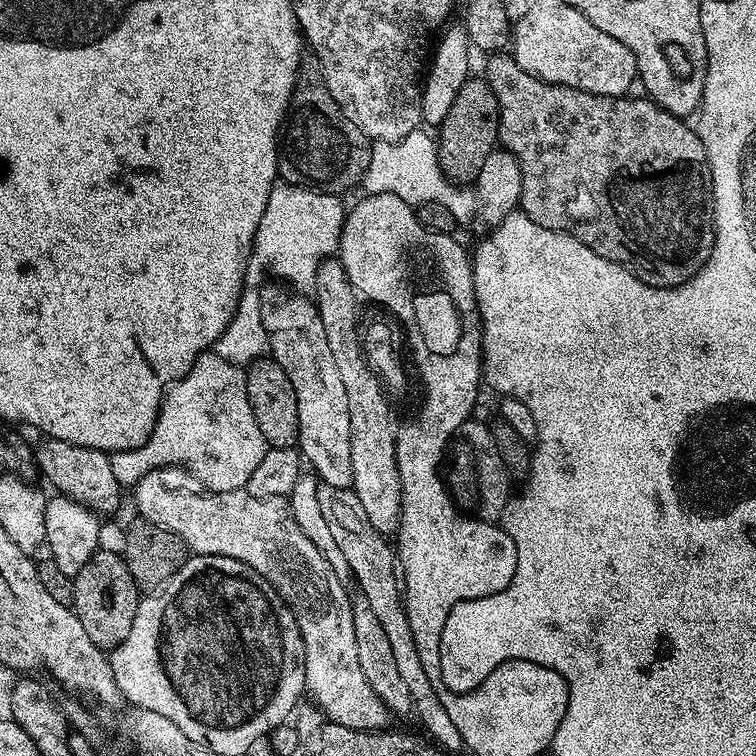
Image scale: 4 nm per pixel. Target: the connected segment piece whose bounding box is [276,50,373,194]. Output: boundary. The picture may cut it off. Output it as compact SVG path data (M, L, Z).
M301 51L300 65L282 131L278 137L276 166L281 181L316 188L322 194L344 192L361 183L358 174L370 166L373 141L342 111L326 86L316 53Z

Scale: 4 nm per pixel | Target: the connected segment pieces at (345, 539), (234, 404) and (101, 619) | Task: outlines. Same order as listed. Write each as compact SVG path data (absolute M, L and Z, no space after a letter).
M320 484L318 506L322 506L322 515L330 525L330 534L334 534L338 550L342 550L342 558L346 558L351 579L356 579L362 598L370 602L370 608L377 615L378 622L382 622L382 630L390 641L390 650L393 651L394 662L398 665L398 674L410 689L415 719L420 719L421 726L429 732L427 735L445 753L461 751L464 748L462 734L458 734L458 726L450 722L450 714L446 714L446 706L442 706L438 689L430 682L430 678L426 678L426 670L423 669L422 660L418 658L418 650L414 646L414 636L410 634L410 622L404 609L402 580L398 575L398 561L393 545L378 530L374 530L374 526L370 526L370 518L366 518L366 510L362 510L362 502L358 502L356 493L351 488Z
M215 350L200 353L188 373L165 391L164 401L160 403L160 416L147 442L134 450L111 453L110 467L114 469L114 478L118 478L121 486L135 486L146 474L181 464L189 468L209 492L247 489L250 474L254 474L269 446L262 438L262 430L258 430L254 410L250 410L244 374L245 369L241 365L226 362L226 358L222 358Z
M97 550L72 581L71 607L78 622L82 622L90 642L105 650L117 648L124 636L130 634L130 626L134 626L134 614L138 614L141 599L142 590L134 582L119 551Z

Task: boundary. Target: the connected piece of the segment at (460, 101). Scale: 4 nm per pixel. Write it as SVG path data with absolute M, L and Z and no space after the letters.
M469 77L458 90L446 118L438 126L440 136L436 149L445 176L461 186L475 182L478 170L482 170L482 162L486 162L486 158L497 147L499 131L500 111L493 90L483 77Z

